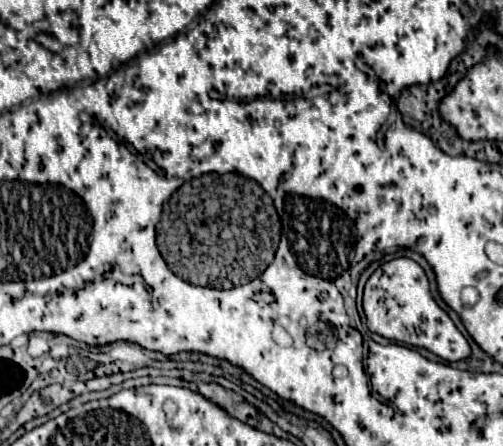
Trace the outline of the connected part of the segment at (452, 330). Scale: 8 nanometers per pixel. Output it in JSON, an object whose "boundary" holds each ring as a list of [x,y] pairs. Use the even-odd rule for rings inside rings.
{"boundary":[[[409,257],[387,261],[369,277],[363,293],[363,311],[369,331],[385,339],[425,347],[443,361],[461,361],[471,355],[467,339],[459,333],[449,315],[433,301],[425,271]]]}

